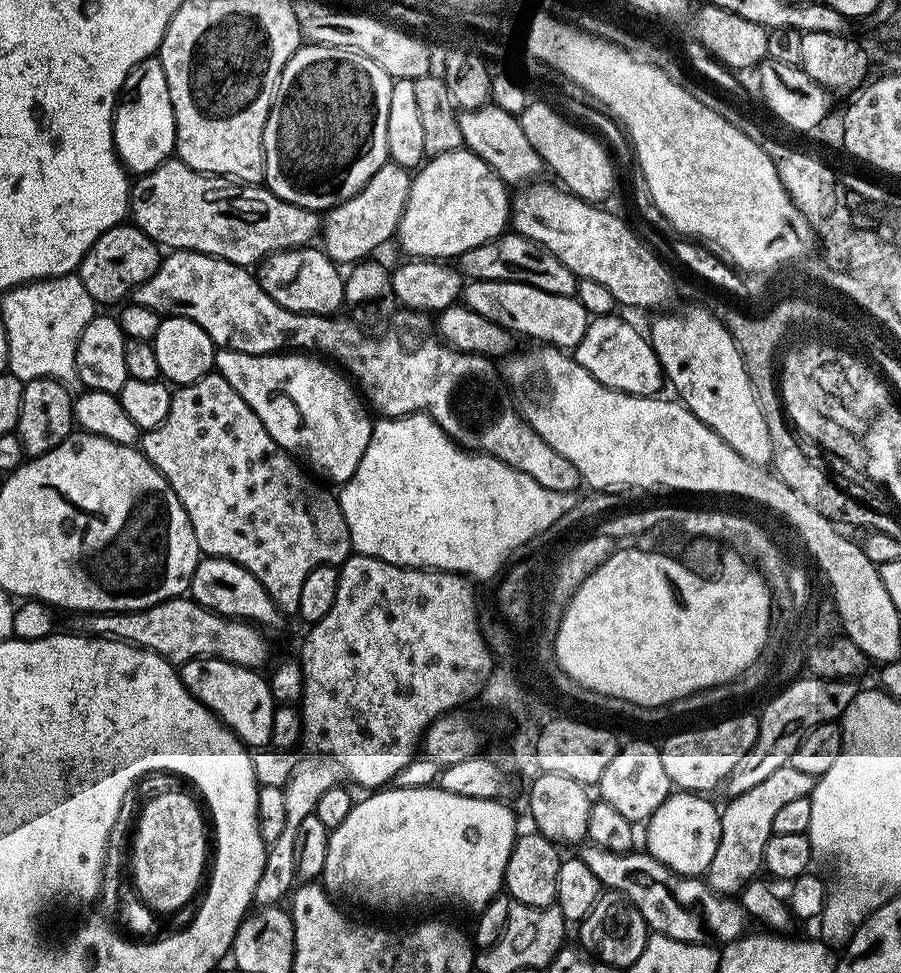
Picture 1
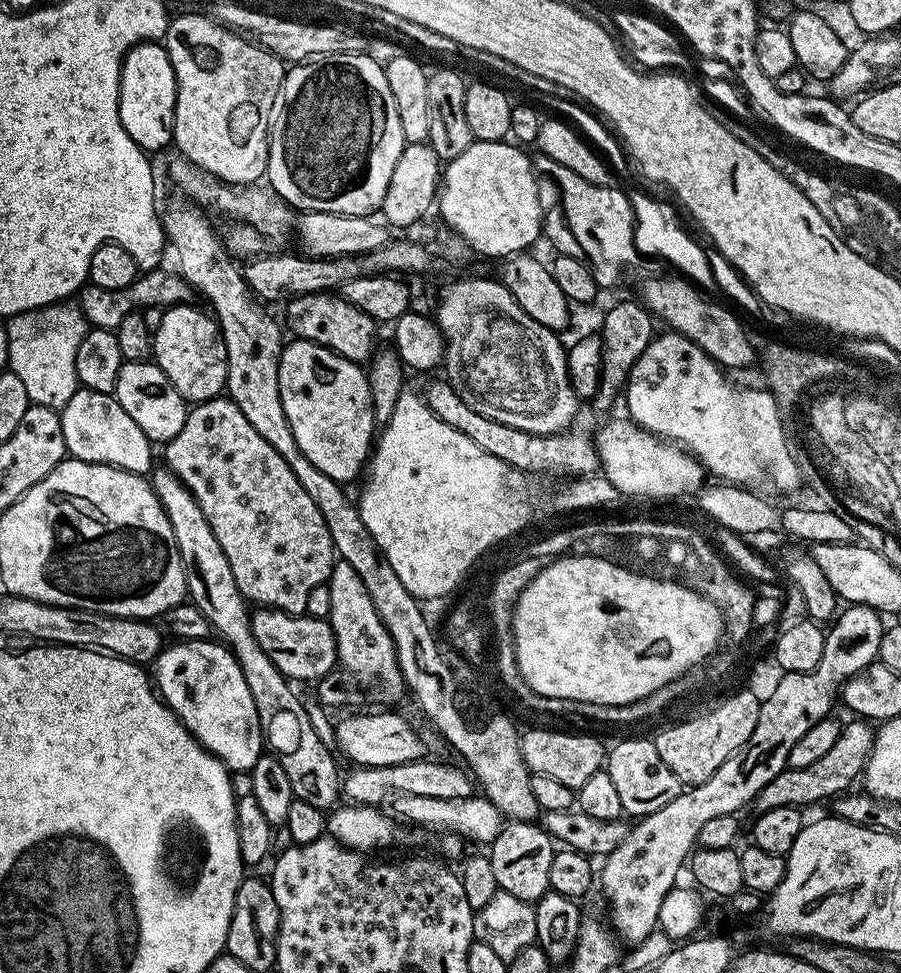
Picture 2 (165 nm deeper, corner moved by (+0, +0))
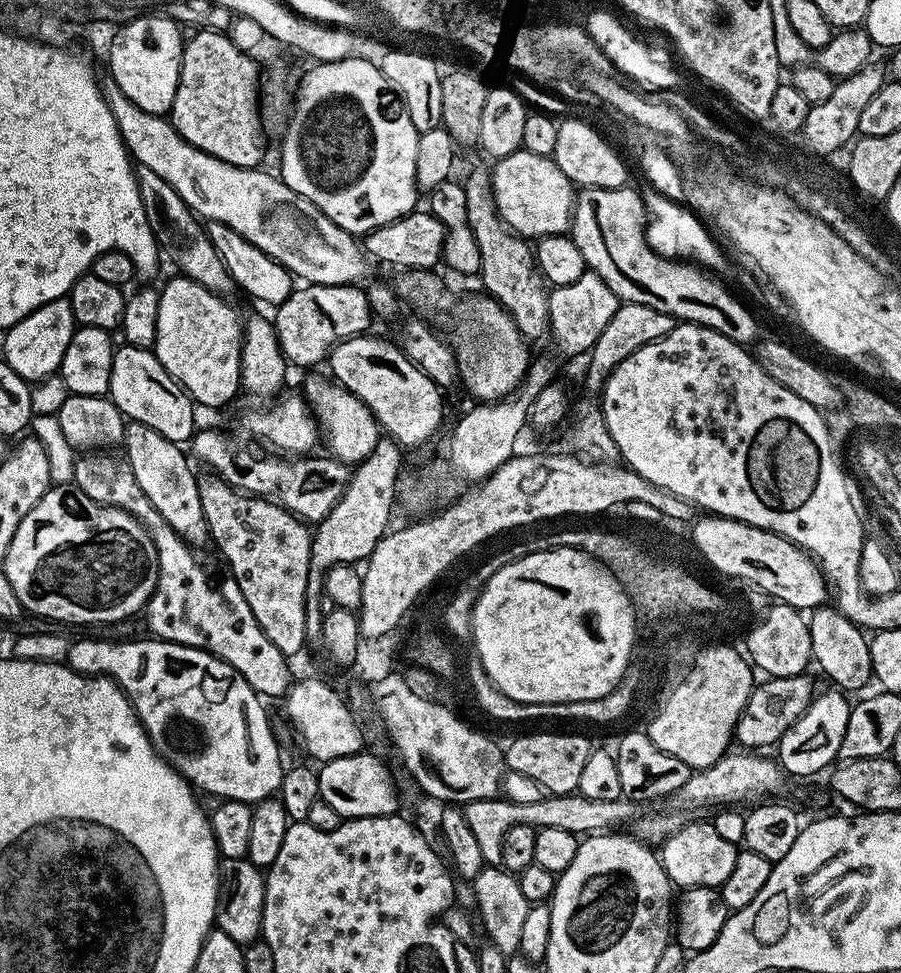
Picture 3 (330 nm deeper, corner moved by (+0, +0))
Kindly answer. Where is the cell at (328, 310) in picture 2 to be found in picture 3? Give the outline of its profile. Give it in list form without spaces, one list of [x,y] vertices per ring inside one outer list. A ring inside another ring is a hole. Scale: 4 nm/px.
[[[372,335],[351,336],[334,345],[331,352],[328,353],[326,367],[329,370],[327,369],[327,371],[330,373],[331,379],[341,384],[346,390],[350,390],[350,394],[358,397],[372,411],[372,417],[391,439],[405,449],[416,448],[419,444],[426,443],[439,430],[440,423],[444,420],[444,400],[440,397],[441,385],[435,384],[406,355],[399,343],[391,344],[390,341],[383,340],[380,336]]]

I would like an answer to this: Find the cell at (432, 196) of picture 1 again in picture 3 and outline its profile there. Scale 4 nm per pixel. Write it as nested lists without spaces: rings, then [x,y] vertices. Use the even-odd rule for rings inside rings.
[[[523,150],[501,156],[495,161],[496,169],[491,169],[492,193],[496,199],[496,209],[508,227],[518,236],[525,238],[543,238],[546,236],[562,236],[572,226],[572,205],[574,203],[574,185],[572,181],[558,170],[556,161],[551,156],[539,156]]]

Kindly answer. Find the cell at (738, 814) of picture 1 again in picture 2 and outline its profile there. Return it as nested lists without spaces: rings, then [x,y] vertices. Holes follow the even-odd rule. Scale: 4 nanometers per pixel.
[[[852,718],[849,724],[845,723],[840,729],[838,742],[830,746],[830,751],[822,754],[818,762],[814,762],[805,768],[785,768],[783,772],[770,782],[756,797],[754,808],[757,813],[765,812],[778,806],[805,806],[804,804],[816,804],[819,800],[827,801],[841,794],[847,793],[853,787],[852,783],[861,779],[868,756],[872,752],[872,743],[876,733],[873,725],[863,718]]]

